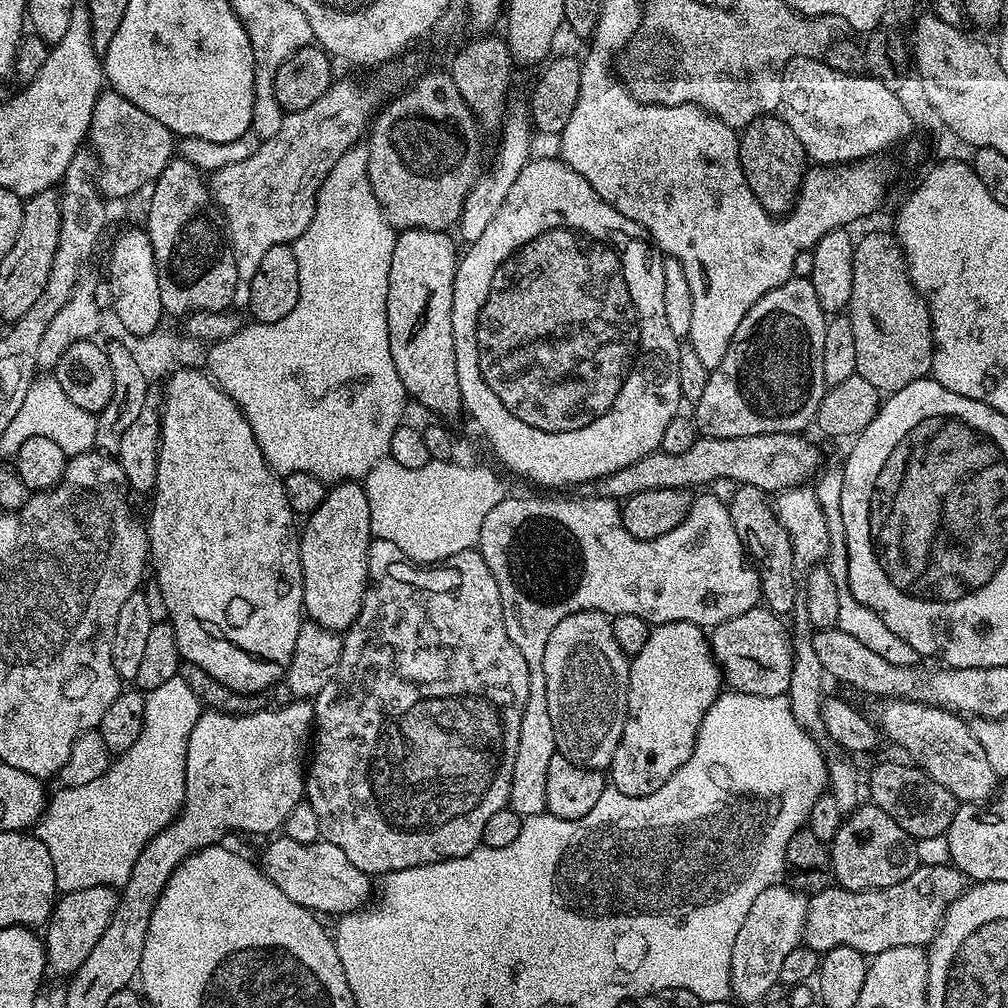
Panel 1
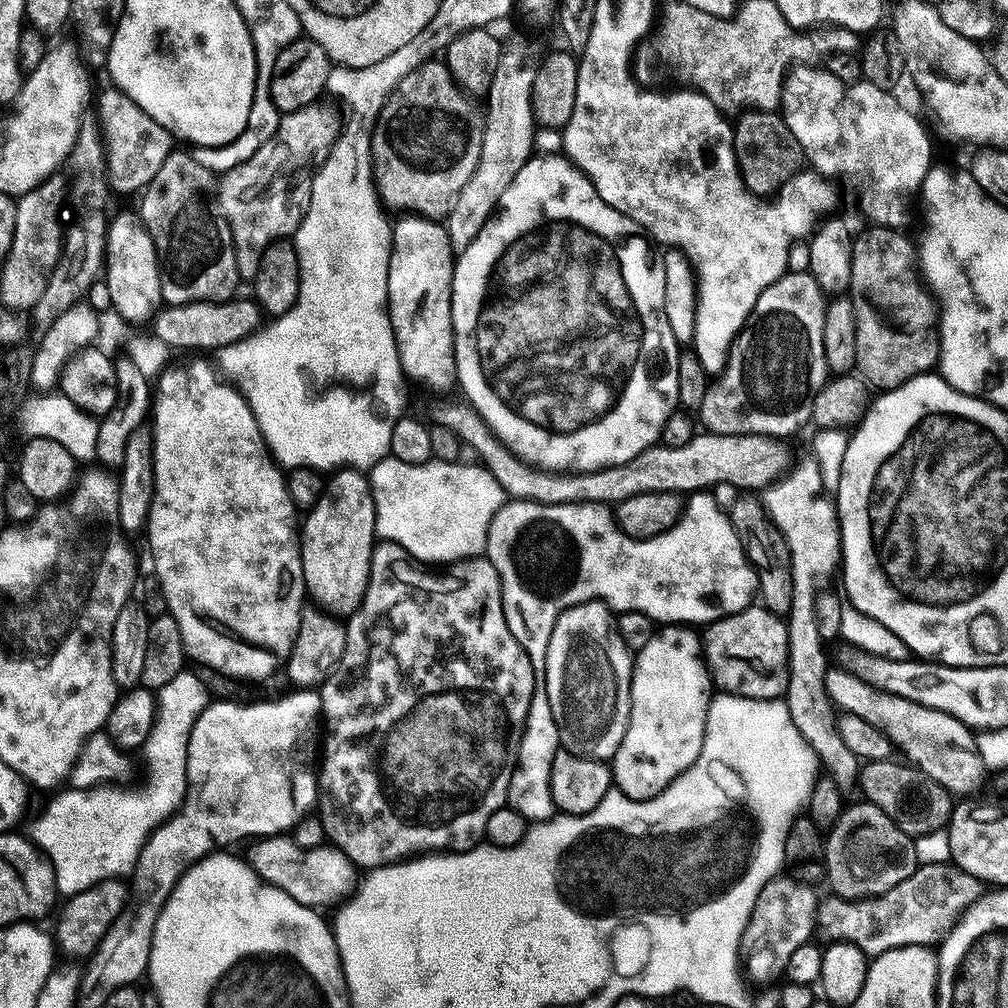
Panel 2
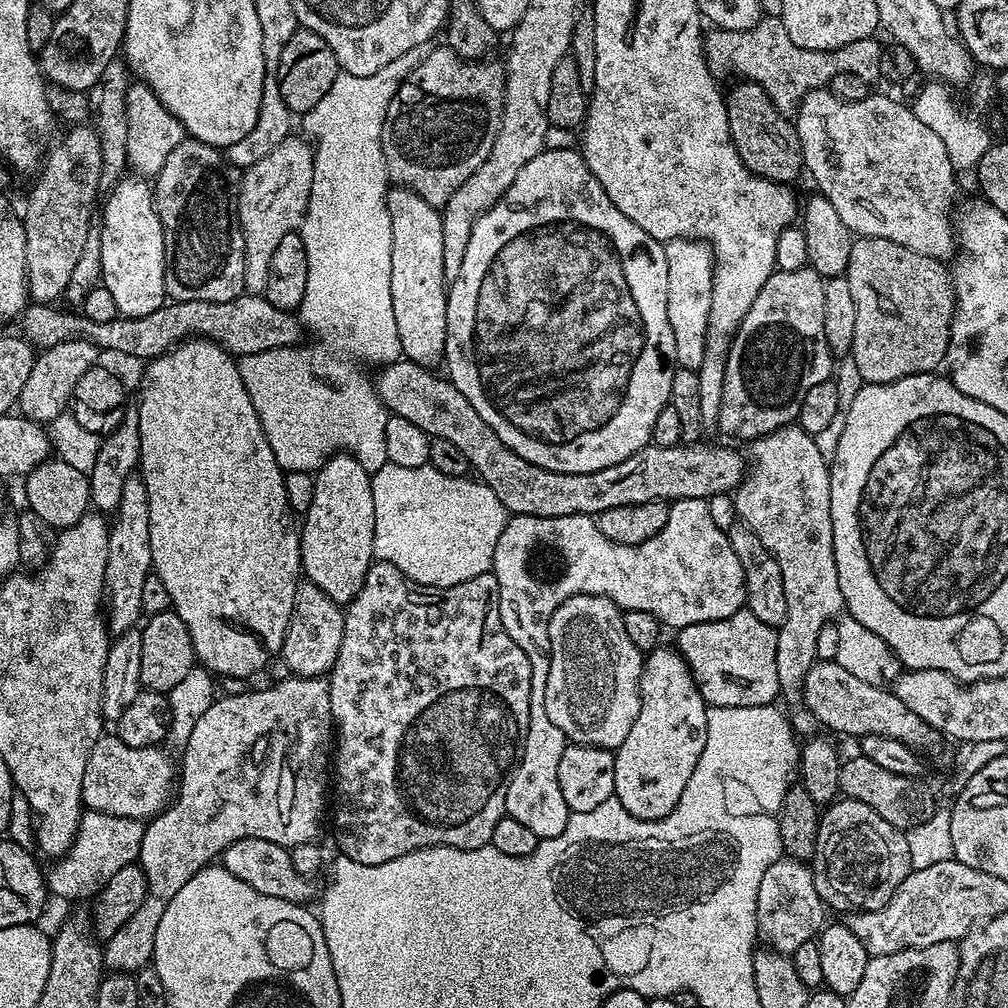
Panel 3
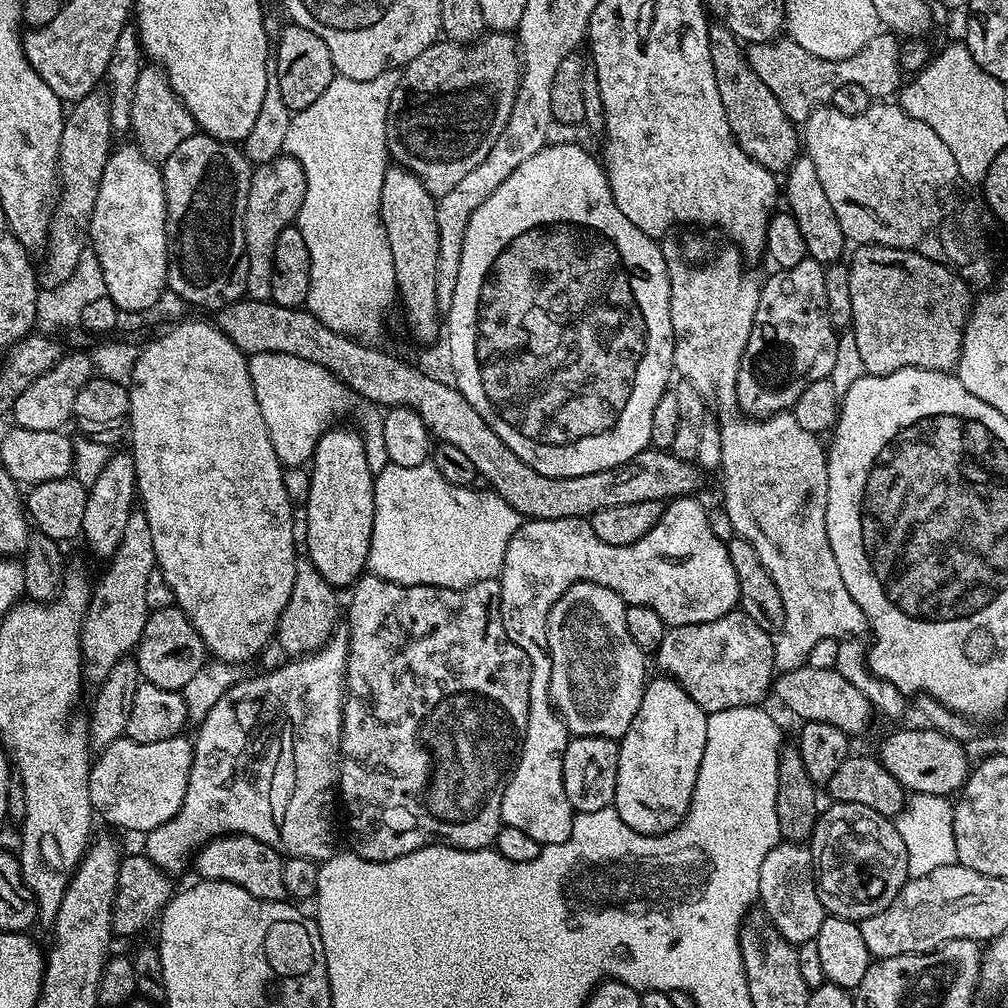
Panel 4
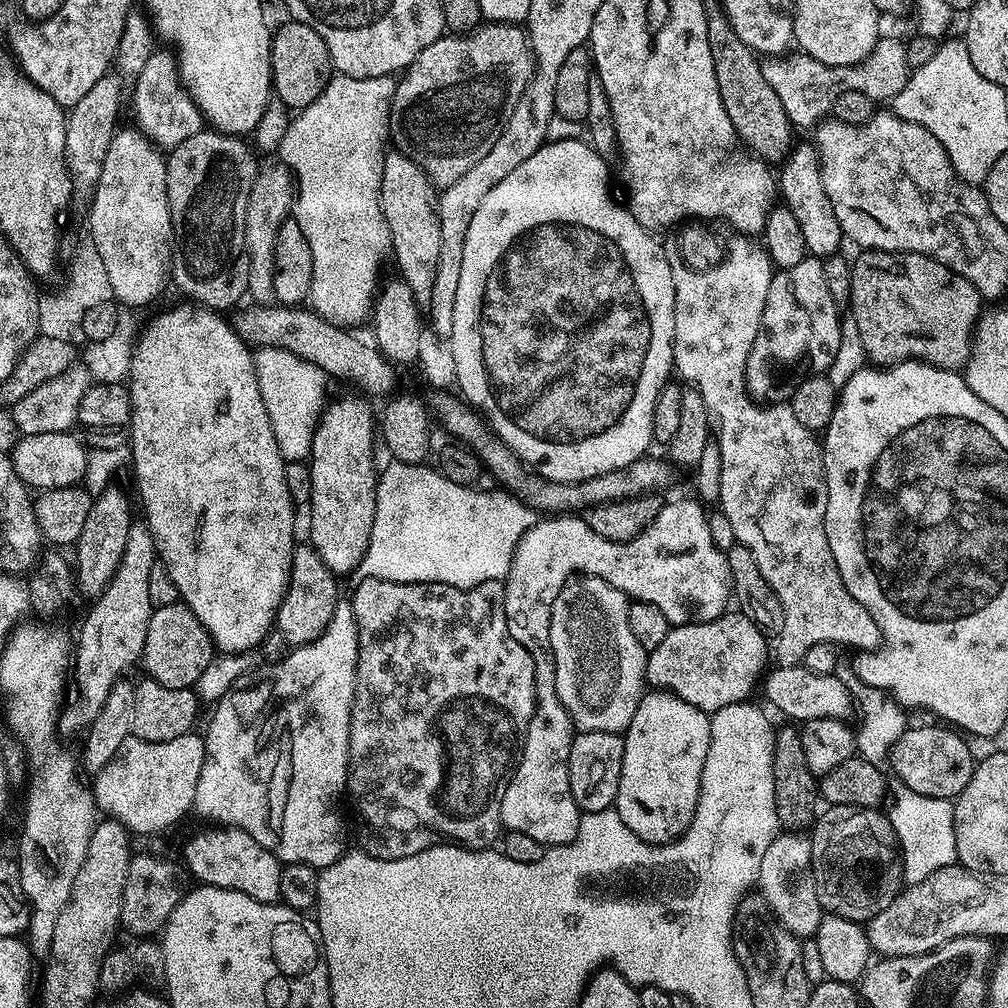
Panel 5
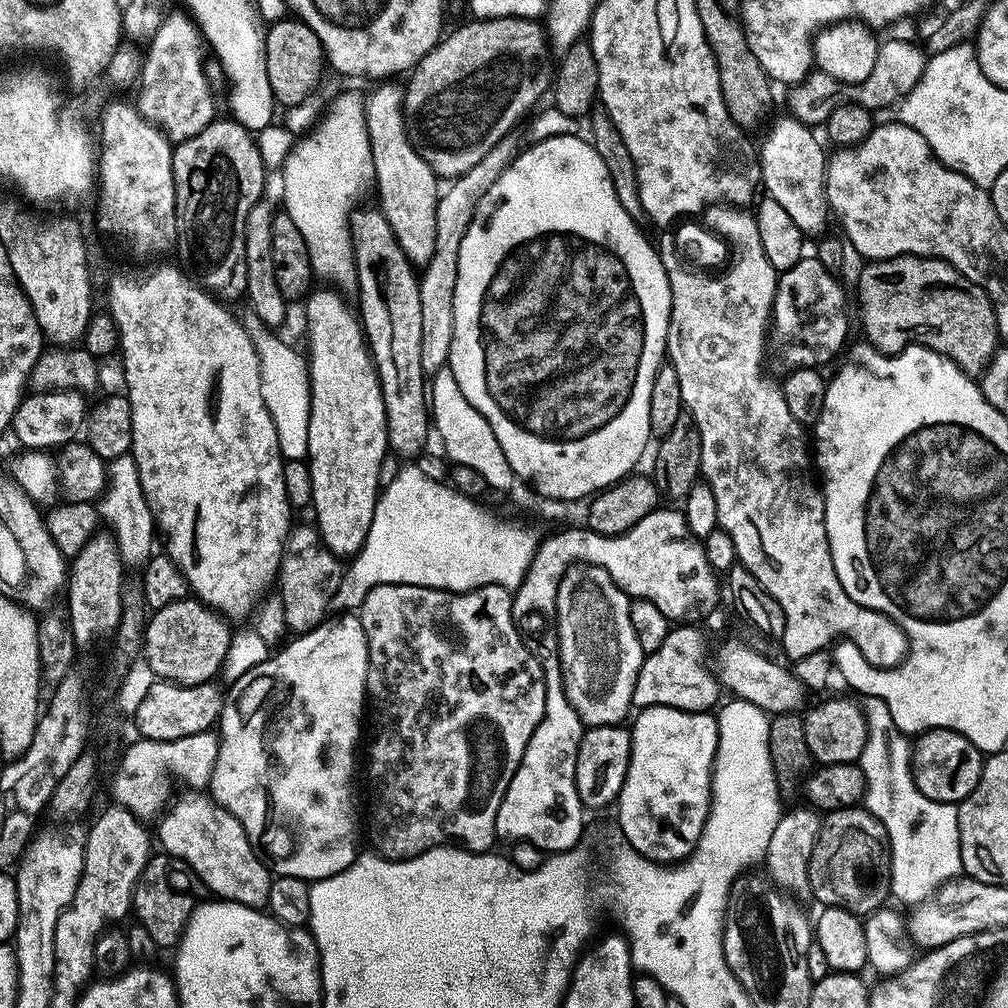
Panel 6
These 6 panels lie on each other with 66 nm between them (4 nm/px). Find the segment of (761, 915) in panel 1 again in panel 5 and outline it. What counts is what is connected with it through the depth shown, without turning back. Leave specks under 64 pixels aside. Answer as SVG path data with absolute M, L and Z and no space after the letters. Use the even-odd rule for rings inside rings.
M784 830L774 838L774 842L770 842L762 857L758 892L766 898L780 924L798 937L815 937L820 919L826 913L818 902L818 890L812 873L812 842L807 835L796 830Z

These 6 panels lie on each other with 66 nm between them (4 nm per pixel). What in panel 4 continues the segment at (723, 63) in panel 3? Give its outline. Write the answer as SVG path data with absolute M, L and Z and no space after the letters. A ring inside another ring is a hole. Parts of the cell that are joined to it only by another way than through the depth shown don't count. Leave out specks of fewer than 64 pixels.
M881 31L858 54L841 60L818 58L790 38L780 38L767 44L753 44L746 55L754 74L774 90L774 98L780 100L782 110L791 118L792 123L800 126L810 118L815 108L827 105L838 86L857 83L868 90L873 98L888 98L902 84L902 73L898 62L900 40L891 31Z

